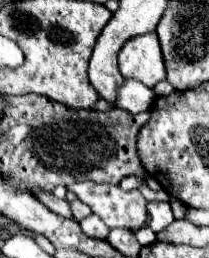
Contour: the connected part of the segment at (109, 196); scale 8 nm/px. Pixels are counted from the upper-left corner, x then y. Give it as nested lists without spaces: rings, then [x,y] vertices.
[[[93,180],[69,184],[67,190],[75,192],[75,196],[85,202],[93,210],[93,214],[101,216],[101,220],[109,228],[137,230],[147,220],[145,198],[139,190],[125,192],[117,184],[97,184]]]

